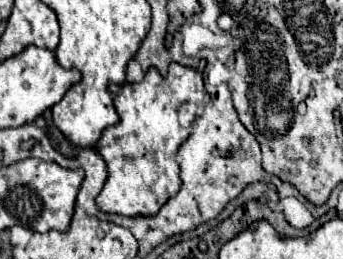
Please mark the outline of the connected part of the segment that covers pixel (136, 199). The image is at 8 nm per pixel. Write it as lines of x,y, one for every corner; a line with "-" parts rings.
172,63
166,77
162,77
156,67
150,67
144,81
120,85
114,95
120,121
118,125
108,127
96,143
96,149
108,167
108,181
96,197
98,209
126,217
156,215
182,185
174,157
192,129
180,125
178,105
194,103
204,107
208,101
202,73
178,63

